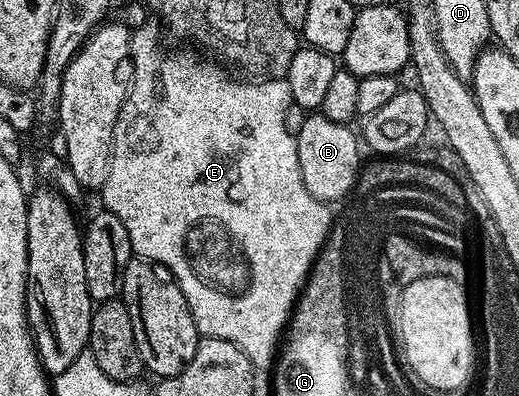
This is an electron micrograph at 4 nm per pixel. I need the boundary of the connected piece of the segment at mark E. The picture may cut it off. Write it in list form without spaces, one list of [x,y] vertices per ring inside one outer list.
[[[157,22],[154,23],[146,23],[138,28],[135,26],[130,37],[132,82],[126,92],[126,100],[122,102],[120,117],[116,121],[108,177],[100,189],[101,206],[116,217],[120,217],[124,229],[128,229],[131,252],[137,258],[155,265],[163,263],[167,267],[165,270],[172,276],[173,282],[178,284],[178,288],[188,301],[188,309],[196,321],[199,336],[229,337],[232,345],[236,345],[244,352],[255,369],[266,366],[269,368],[275,362],[284,328],[287,326],[291,311],[294,310],[310,264],[318,255],[320,241],[325,240],[328,232],[327,208],[320,205],[318,199],[312,197],[312,193],[308,193],[308,189],[302,188],[300,161],[296,157],[296,138],[292,134],[292,127],[286,124],[286,114],[292,111],[290,86],[284,77],[266,77],[261,81],[233,79],[217,67],[219,66],[217,62],[205,63],[194,55],[174,55],[171,59],[162,59],[162,39],[158,36],[160,27]]]

